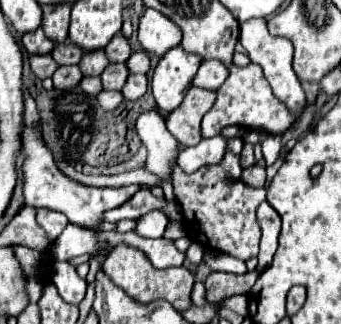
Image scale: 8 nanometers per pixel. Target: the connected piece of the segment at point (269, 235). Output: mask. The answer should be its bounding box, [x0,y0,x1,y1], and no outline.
[256,201,280,273]

